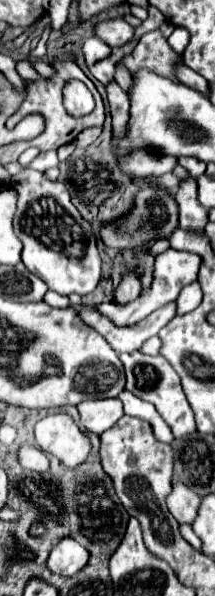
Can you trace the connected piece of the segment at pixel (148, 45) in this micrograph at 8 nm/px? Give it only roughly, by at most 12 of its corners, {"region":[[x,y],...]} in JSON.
{"region":[[160,31],[142,35],[134,51],[118,61],[132,73],[150,69],[174,75],[182,55]]}

